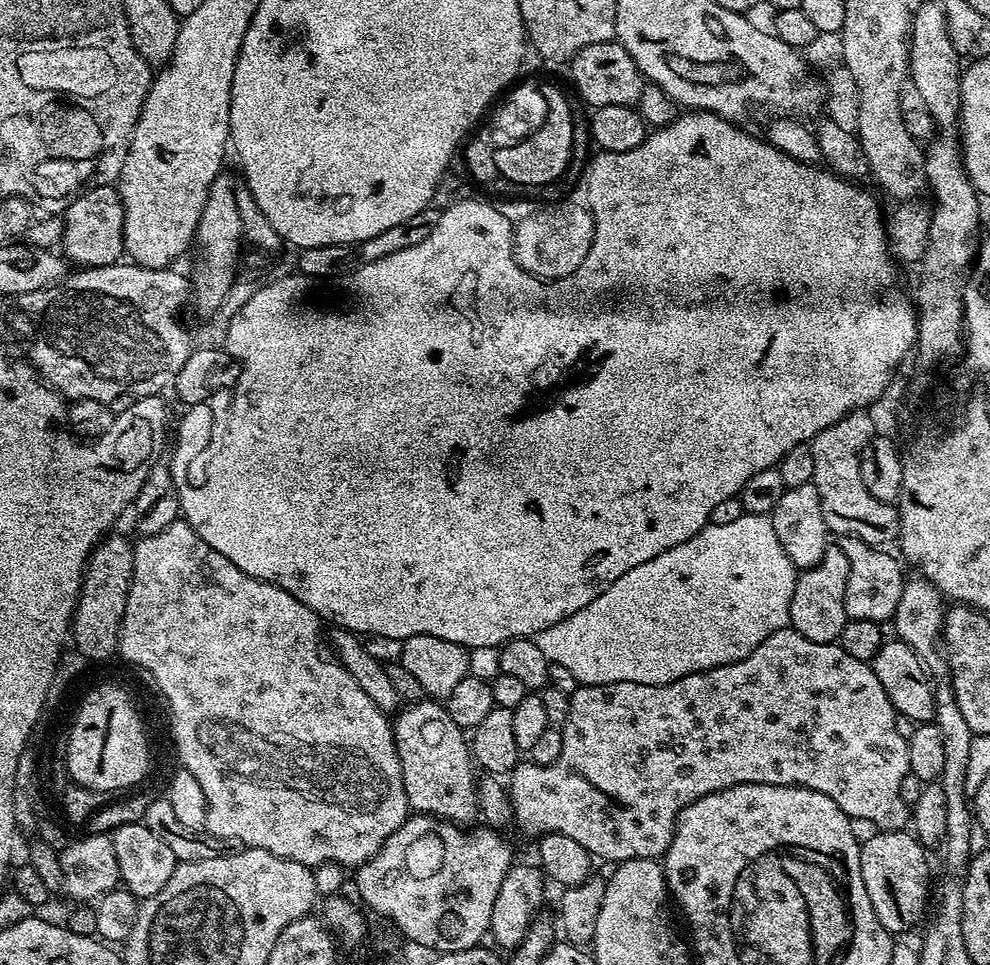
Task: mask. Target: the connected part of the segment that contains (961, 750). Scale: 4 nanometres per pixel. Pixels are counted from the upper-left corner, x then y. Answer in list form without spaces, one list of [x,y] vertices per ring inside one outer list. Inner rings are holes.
[[[944,681],[935,685],[933,689],[937,704],[935,723],[940,725],[945,743],[945,765],[940,783],[946,796],[946,836],[942,845],[944,851],[944,862],[952,874],[960,875],[971,863],[972,857],[972,828],[974,832],[974,814],[965,794],[965,776],[967,759],[970,758],[970,742],[974,733],[966,726],[962,712],[959,710],[954,698],[951,683]]]

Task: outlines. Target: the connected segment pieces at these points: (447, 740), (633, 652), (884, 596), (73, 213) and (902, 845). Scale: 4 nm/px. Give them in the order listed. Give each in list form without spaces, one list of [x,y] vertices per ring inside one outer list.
[[[420,698],[417,704],[401,707],[391,721],[392,733],[402,766],[402,782],[406,790],[408,807],[413,813],[438,816],[449,822],[464,822],[478,804],[478,772],[474,767],[472,749],[465,729],[450,718],[447,707],[432,698]]]
[[[740,516],[734,522],[711,522],[694,538],[686,538],[678,546],[670,546],[670,550],[662,550],[658,558],[650,558],[650,562],[642,562],[642,566],[634,566],[634,570],[626,570],[622,578],[618,578],[605,592],[598,594],[590,606],[582,606],[570,618],[550,626],[545,632],[537,632],[534,639],[538,650],[546,654],[549,664],[566,666],[570,674],[574,674],[577,685],[585,684],[613,684],[614,682],[638,682],[639,684],[669,684],[683,676],[689,676],[695,672],[705,672],[711,668],[717,668],[723,664],[733,664],[735,660],[746,658],[758,647],[770,634],[774,634],[789,623],[790,602],[794,598],[794,586],[798,569],[792,565],[786,550],[782,550],[782,542],[778,542],[778,534],[774,534],[774,526],[768,516]]]
[[[841,536],[838,546],[850,562],[850,574],[846,578],[846,614],[849,620],[869,620],[878,625],[891,621],[902,599],[906,574],[900,569],[901,561],[879,547],[862,542],[853,536]]]
[[[92,186],[77,196],[80,197],[62,212],[63,255],[81,269],[101,268],[117,263],[125,255],[124,208],[120,205],[119,191],[112,186]]]
[[[878,830],[874,838],[861,843],[862,882],[866,882],[866,894],[870,894],[870,902],[874,906],[874,914],[878,914],[878,922],[882,922],[882,926],[890,933],[908,932],[924,916],[924,907],[928,904],[927,855],[929,853],[924,845],[908,830]]]

